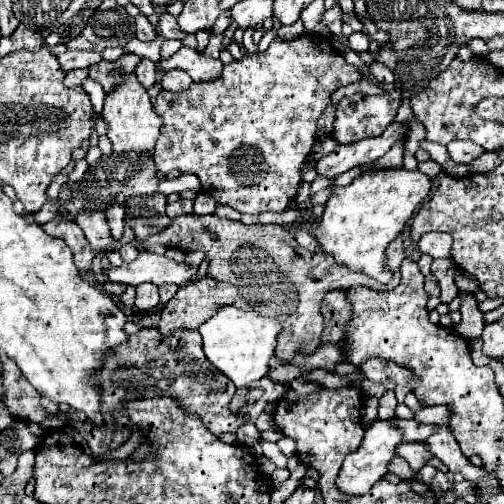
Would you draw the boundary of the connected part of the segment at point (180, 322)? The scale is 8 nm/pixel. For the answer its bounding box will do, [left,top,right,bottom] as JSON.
[158,277,250,335]

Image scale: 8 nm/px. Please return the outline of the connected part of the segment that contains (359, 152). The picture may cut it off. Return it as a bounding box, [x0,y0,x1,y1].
[316,121,410,179]

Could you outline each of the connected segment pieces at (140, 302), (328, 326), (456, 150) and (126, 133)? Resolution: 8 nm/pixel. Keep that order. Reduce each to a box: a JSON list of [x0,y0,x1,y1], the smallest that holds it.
[[134,283,160,311],[321,289,352,344],[448,141,486,165],[100,73,162,151]]

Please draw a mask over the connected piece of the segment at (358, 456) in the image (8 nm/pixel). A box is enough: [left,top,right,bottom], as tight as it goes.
[336,421,402,495]

